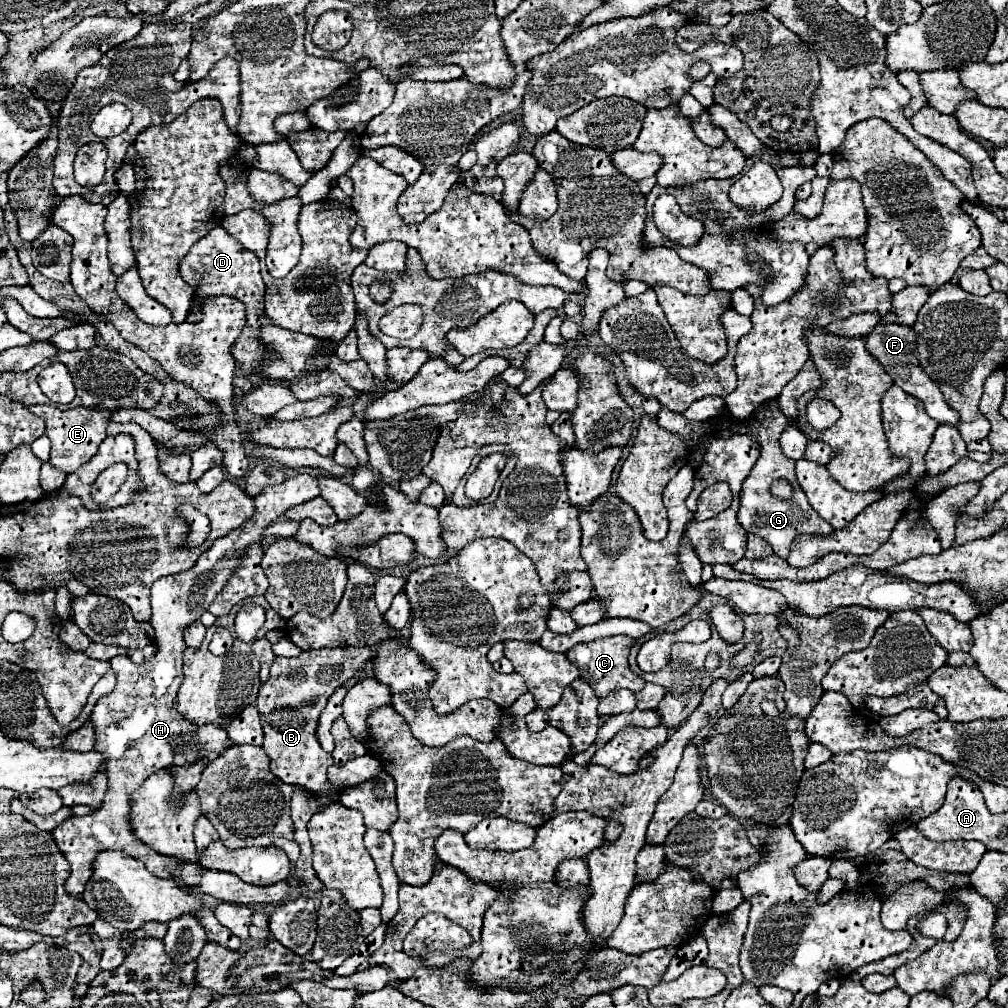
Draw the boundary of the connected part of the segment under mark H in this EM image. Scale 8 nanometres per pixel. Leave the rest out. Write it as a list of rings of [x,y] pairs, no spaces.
[[[296,475],[286,479],[280,485],[272,485],[266,487],[256,499],[254,499],[254,515],[242,523],[238,529],[230,531],[228,535],[224,535],[222,539],[216,539],[214,545],[204,551],[198,559],[198,563],[190,569],[184,571],[182,575],[168,575],[158,579],[152,585],[152,625],[156,631],[156,643],[158,643],[158,653],[148,659],[146,663],[136,665],[130,657],[114,657],[112,669],[118,677],[116,689],[102,697],[94,711],[92,711],[92,721],[96,723],[96,751],[100,751],[102,755],[106,755],[106,775],[108,775],[108,793],[104,797],[104,807],[100,807],[98,811],[92,811],[92,815],[84,815],[84,817],[70,817],[64,823],[60,823],[54,831],[52,837],[60,849],[60,853],[68,859],[70,863],[70,877],[66,879],[66,893],[72,897],[82,897],[84,887],[88,883],[88,879],[92,877],[92,869],[94,869],[94,861],[96,861],[96,853],[106,851],[106,849],[114,849],[114,851],[122,851],[124,855],[130,855],[138,861],[142,861],[146,865],[146,869],[158,877],[164,879],[172,879],[170,871],[174,867],[178,867],[178,863],[182,863],[180,859],[170,859],[170,857],[162,857],[156,851],[152,851],[150,847],[146,847],[144,843],[138,843],[138,839],[134,839],[132,831],[130,831],[130,821],[128,821],[128,811],[130,811],[130,795],[132,791],[136,791],[144,779],[148,779],[148,775],[152,775],[154,771],[160,769],[168,769],[174,765],[188,765],[188,763],[196,763],[196,761],[206,761],[212,763],[218,755],[222,755],[222,751],[226,751],[226,747],[230,745],[230,739],[226,735],[226,731],[222,727],[194,727],[192,723],[186,723],[186,719],[182,719],[182,715],[178,715],[178,711],[174,711],[174,695],[178,693],[178,687],[182,683],[182,651],[186,649],[186,643],[182,639],[182,631],[200,619],[200,615],[210,607],[210,603],[216,599],[218,591],[222,591],[220,587],[226,585],[226,579],[230,577],[230,571],[234,569],[234,559],[238,559],[238,551],[242,551],[242,547],[248,547],[254,541],[260,541],[262,531],[274,523],[276,519],[280,519],[290,507],[296,507],[300,503],[306,503],[314,497],[320,495],[318,489],[318,481],[310,475]]]

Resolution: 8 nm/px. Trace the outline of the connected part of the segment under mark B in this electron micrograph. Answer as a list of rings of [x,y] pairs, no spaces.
[[[336,647],[302,651],[298,657],[276,657],[270,677],[262,683],[256,707],[264,727],[264,751],[270,757],[270,771],[288,785],[302,785],[308,791],[330,791],[326,769],[334,763],[332,755],[322,751],[314,729],[320,711],[326,707],[334,689],[342,687],[354,673],[374,657],[374,651],[362,647]]]

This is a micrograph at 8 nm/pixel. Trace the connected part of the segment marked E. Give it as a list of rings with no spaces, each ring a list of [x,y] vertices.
[[[32,405],[30,411],[44,419],[46,423],[46,435],[52,441],[52,455],[50,455],[50,465],[58,467],[60,471],[74,473],[80,465],[88,463],[92,455],[98,453],[100,443],[106,437],[106,427],[112,411],[90,411],[86,407],[70,409],[70,411],[60,411],[58,407],[48,407],[48,405]]]

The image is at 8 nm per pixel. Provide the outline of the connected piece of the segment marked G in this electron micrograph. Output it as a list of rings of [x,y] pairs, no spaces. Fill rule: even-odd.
[[[776,399],[762,403],[754,415],[746,417],[746,419],[734,419],[734,415],[730,415],[726,409],[722,411],[720,417],[716,417],[712,421],[712,429],[708,429],[702,437],[700,437],[700,445],[696,447],[694,455],[692,455],[692,469],[696,469],[702,463],[702,455],[706,453],[708,445],[712,439],[728,439],[732,437],[732,433],[746,433],[750,435],[758,445],[760,445],[760,456],[754,465],[754,469],[750,471],[750,475],[744,479],[742,483],[742,493],[740,493],[740,511],[738,511],[738,523],[750,531],[760,535],[762,539],[766,539],[770,543],[770,547],[774,549],[776,555],[780,555],[782,559],[786,559],[786,555],[790,553],[790,545],[794,541],[796,535],[800,533],[808,533],[808,535],[830,535],[834,529],[830,523],[826,523],[810,505],[808,499],[800,487],[800,483],[796,481],[796,461],[788,459],[782,453],[780,447],[780,435],[782,431],[792,423],[792,419],[788,419],[780,405],[776,403]],[[778,479],[786,479],[792,485],[792,497],[790,499],[778,499],[770,493],[770,487],[774,481]]]

